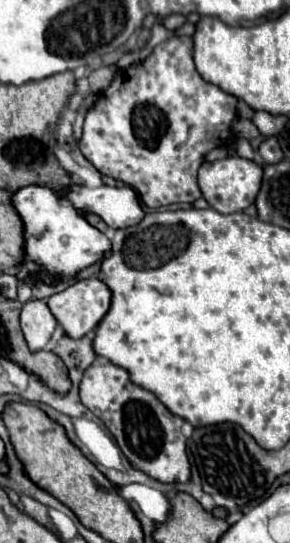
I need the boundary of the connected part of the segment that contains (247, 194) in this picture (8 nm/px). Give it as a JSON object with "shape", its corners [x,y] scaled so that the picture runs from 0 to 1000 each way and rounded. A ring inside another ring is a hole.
{"shape":[[[807,285],[807,289],[779,289],[731,300],[710,297],[683,315],[683,341],[697,348],[703,366],[724,374],[731,385],[759,392],[814,392],[814,389],[841,389],[883,370],[897,341],[903,341],[903,322],[910,322],[903,304]]]}

